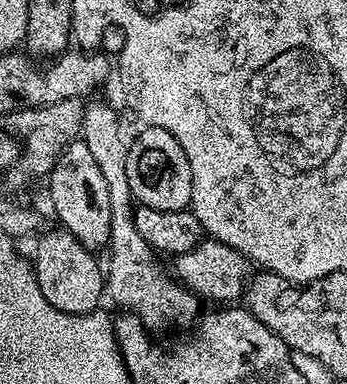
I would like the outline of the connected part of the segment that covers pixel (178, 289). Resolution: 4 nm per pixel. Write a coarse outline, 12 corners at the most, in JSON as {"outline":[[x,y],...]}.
{"outline":[[105,103],[80,138],[111,197],[105,280],[150,333],[198,318],[198,296],[135,229],[127,139]]}

